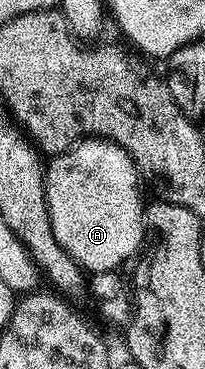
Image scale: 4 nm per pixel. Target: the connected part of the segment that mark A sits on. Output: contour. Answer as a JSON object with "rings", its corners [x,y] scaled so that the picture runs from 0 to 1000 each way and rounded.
{"rings":[[[478,371],[390,377],[366,396],[263,423],[224,444],[210,509],[229,526],[249,629],[298,675],[317,675],[317,686],[337,686],[346,705],[380,713],[410,737],[459,740],[595,726],[595,713],[693,672],[707,539],[678,531],[678,496],[688,499],[688,477],[639,434],[639,420],[610,415],[610,404],[590,404],[566,388]]]}

